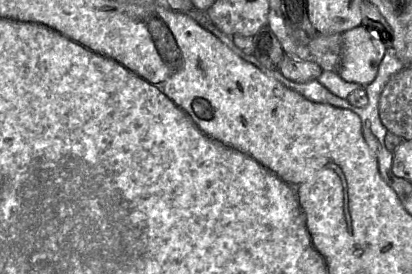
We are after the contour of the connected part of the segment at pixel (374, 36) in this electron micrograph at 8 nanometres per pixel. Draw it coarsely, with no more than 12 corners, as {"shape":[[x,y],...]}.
{"shape":[[358,26],[342,35],[337,74],[365,87],[376,77],[387,45]]}

